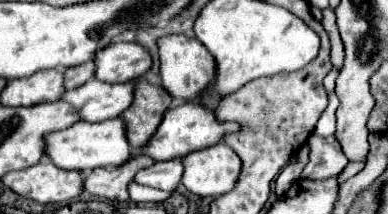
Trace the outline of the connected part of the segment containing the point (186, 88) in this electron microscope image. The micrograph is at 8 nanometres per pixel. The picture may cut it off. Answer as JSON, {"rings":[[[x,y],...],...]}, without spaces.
{"rings":[[[169,34],[159,38],[159,74],[163,88],[177,100],[187,102],[199,96],[199,92],[215,78],[215,62],[213,56],[207,52],[207,48],[193,36],[185,34]]]}

